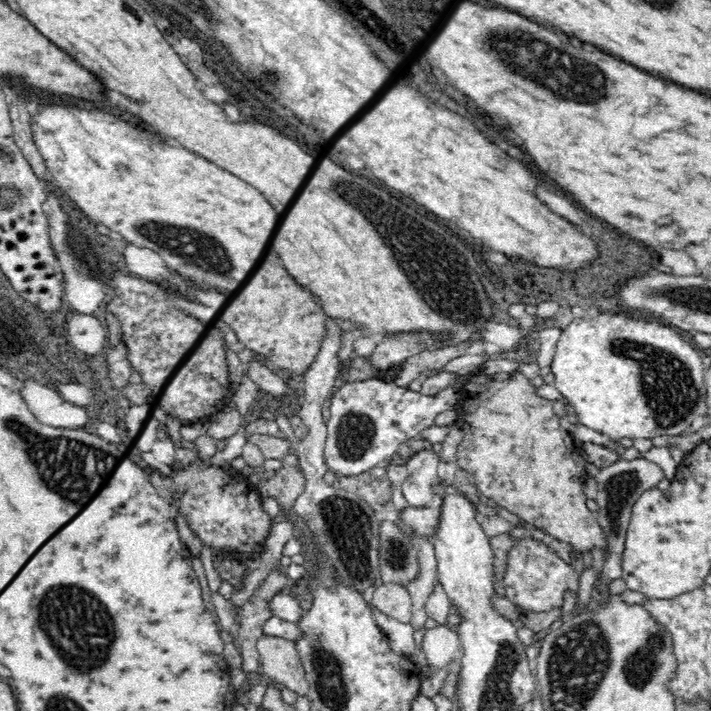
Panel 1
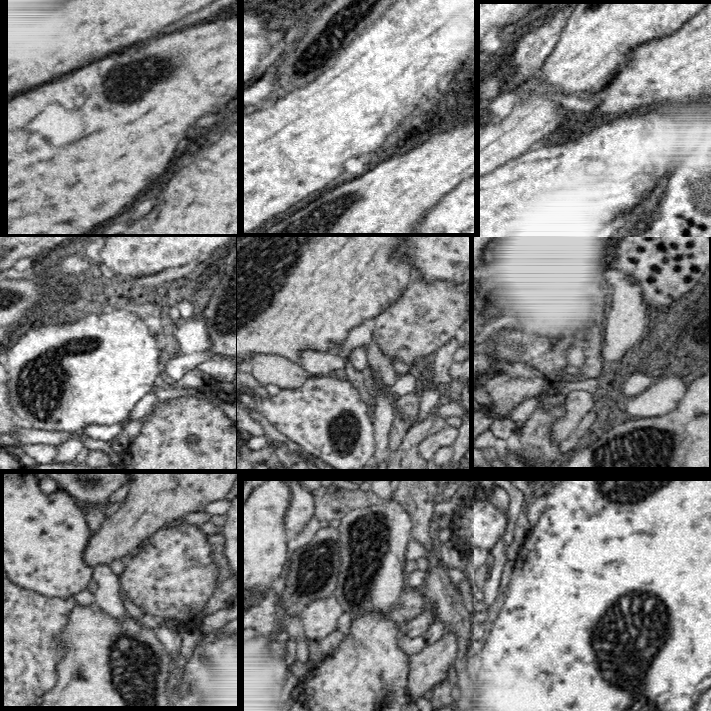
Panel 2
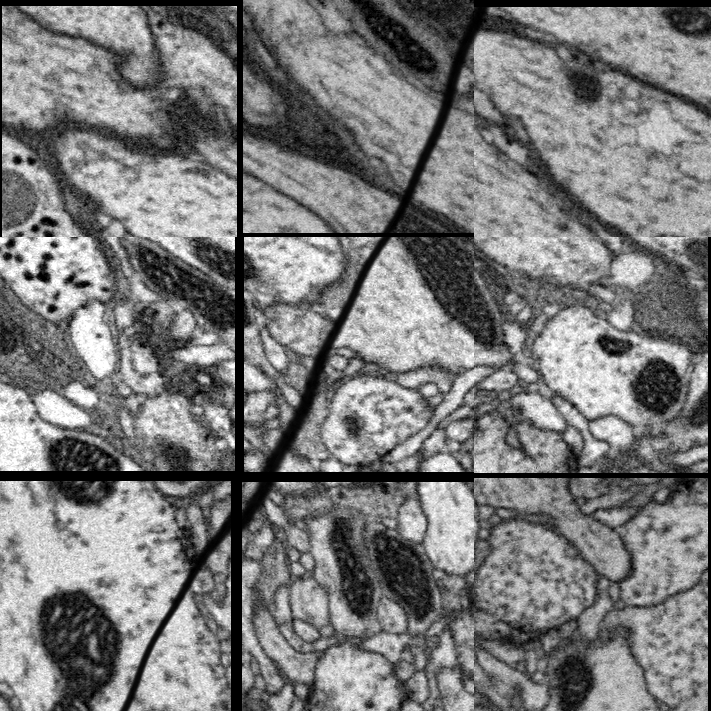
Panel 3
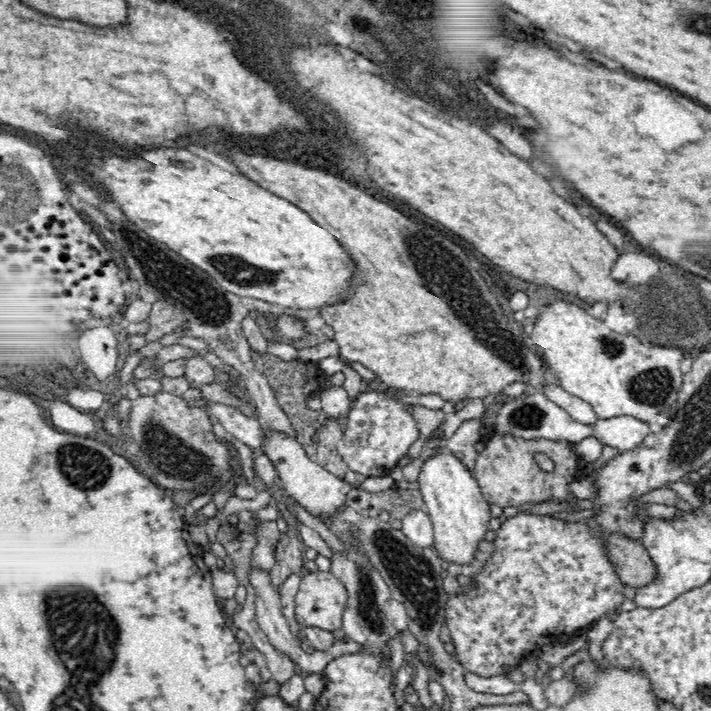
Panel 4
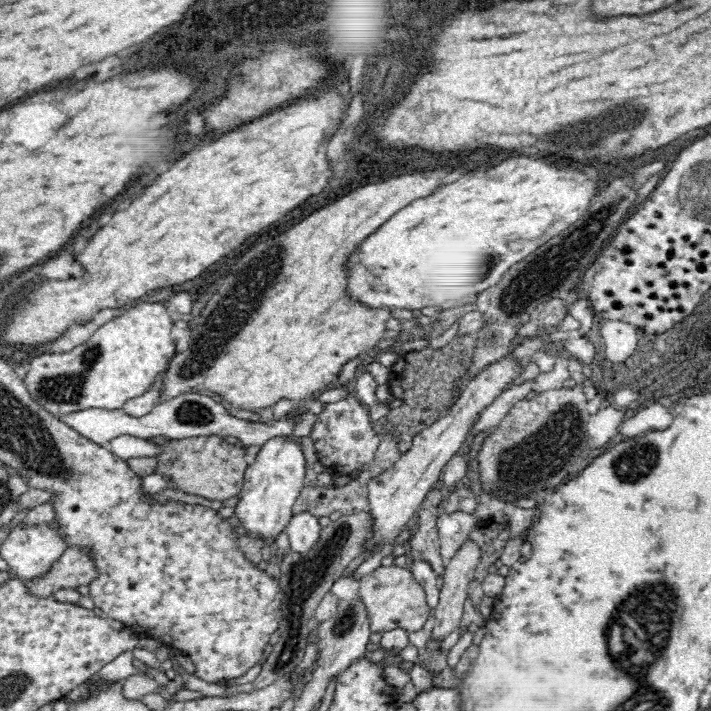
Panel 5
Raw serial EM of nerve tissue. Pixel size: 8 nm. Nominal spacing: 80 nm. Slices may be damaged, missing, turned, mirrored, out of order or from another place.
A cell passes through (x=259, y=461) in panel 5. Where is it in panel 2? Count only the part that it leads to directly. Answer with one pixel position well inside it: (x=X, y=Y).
(x=256, y=547)

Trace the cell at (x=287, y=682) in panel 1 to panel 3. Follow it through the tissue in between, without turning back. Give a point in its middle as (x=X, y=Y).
(x=298, y=668)

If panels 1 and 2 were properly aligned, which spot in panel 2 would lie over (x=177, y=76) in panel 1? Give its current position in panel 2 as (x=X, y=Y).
(x=544, y=74)

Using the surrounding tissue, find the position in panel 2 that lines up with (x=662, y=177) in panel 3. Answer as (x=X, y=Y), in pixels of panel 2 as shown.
(x=51, y=169)

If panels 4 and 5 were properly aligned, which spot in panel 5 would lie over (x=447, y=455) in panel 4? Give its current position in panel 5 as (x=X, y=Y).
(x=271, y=452)

